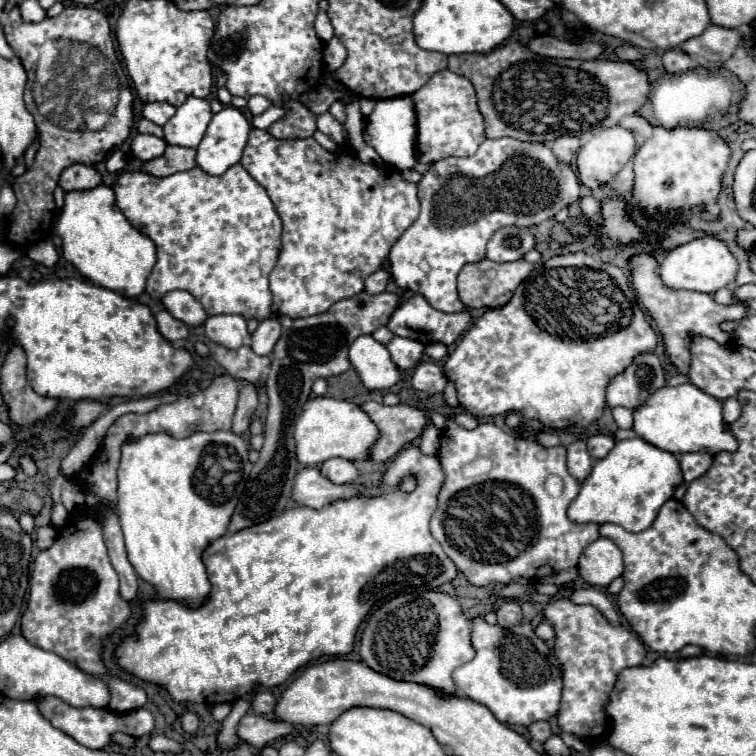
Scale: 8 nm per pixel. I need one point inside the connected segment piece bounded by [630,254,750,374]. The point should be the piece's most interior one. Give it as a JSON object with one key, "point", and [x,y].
{"point":[681,315]}

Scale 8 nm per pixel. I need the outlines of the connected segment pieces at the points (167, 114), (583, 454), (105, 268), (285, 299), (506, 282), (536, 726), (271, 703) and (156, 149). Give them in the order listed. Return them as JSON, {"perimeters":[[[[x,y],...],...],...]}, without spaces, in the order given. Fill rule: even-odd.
{"perimeters":[[[[150,102],[150,104],[144,104],[142,116],[146,120],[152,120],[158,126],[164,126],[174,116],[174,112],[176,112],[176,108],[168,102]]],[[[576,440],[568,446],[568,472],[578,482],[582,482],[588,476],[588,472],[592,472],[592,464],[594,460],[590,458],[586,444],[582,440]]],[[[100,184],[84,192],[68,192],[54,232],[62,238],[64,258],[92,284],[122,292],[126,298],[136,298],[144,292],[146,278],[156,264],[156,246],[116,208],[112,188]]],[[[252,128],[240,164],[264,186],[284,226],[282,250],[270,272],[274,314],[306,318],[326,312],[342,298],[360,294],[366,276],[384,266],[392,244],[414,224],[420,212],[416,184],[406,182],[400,172],[388,164],[364,164],[352,148],[328,152],[314,138],[276,140],[266,130]]],[[[480,260],[476,264],[466,264],[458,274],[458,296],[468,308],[500,308],[512,298],[514,290],[532,270],[534,270],[534,264],[526,260],[504,262],[504,264]]],[[[534,722],[534,724],[528,726],[528,732],[530,732],[530,738],[544,742],[552,734],[552,728],[550,728],[548,722]]],[[[256,692],[252,696],[252,708],[256,712],[272,712],[276,706],[276,698],[270,692]]],[[[138,134],[132,140],[132,154],[144,162],[162,156],[166,150],[166,142],[162,138],[150,136],[150,134]]]]}

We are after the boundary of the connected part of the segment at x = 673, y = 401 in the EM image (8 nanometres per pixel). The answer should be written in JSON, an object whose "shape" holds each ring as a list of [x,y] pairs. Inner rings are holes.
{"shape":[[[690,382],[682,386],[664,386],[656,390],[640,408],[632,410],[632,418],[632,430],[642,440],[672,454],[706,452],[714,456],[722,450],[734,452],[738,446],[722,420],[722,402],[702,392]]]}

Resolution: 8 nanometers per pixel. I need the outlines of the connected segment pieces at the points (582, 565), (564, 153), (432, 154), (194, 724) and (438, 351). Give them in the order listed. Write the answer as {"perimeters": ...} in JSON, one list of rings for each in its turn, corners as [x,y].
{"perimeters":[[[[598,538],[592,542],[588,548],[584,548],[578,560],[580,576],[592,586],[606,588],[614,578],[622,574],[622,570],[622,552],[608,538]]],[[[560,136],[560,140],[552,142],[552,150],[556,154],[558,160],[572,164],[572,160],[576,158],[578,150],[580,150],[580,138],[576,136]]],[[[450,70],[434,74],[418,92],[414,92],[418,118],[418,160],[434,164],[446,156],[472,156],[486,140],[484,118],[476,106],[476,92],[468,78]]],[[[184,712],[180,722],[182,722],[184,732],[188,732],[188,734],[194,734],[198,730],[198,716],[194,712]]],[[[426,344],[424,346],[426,354],[432,358],[432,360],[442,360],[446,354],[448,354],[448,348],[444,344]]]]}

